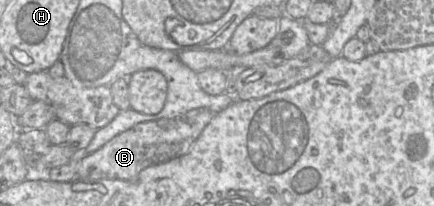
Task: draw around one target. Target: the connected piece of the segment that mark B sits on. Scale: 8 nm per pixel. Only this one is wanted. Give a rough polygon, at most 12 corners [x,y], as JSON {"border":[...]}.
{"border":[[216,114],[136,124],[83,157],[79,181],[133,181],[187,152]]}

